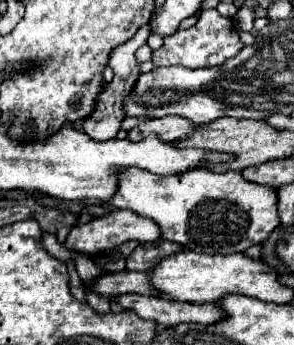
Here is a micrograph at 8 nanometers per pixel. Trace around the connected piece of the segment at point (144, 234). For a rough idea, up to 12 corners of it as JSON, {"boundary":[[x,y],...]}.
{"boundary":[[129,210],[71,228],[65,248],[101,254],[123,242],[161,238],[159,226]]}

